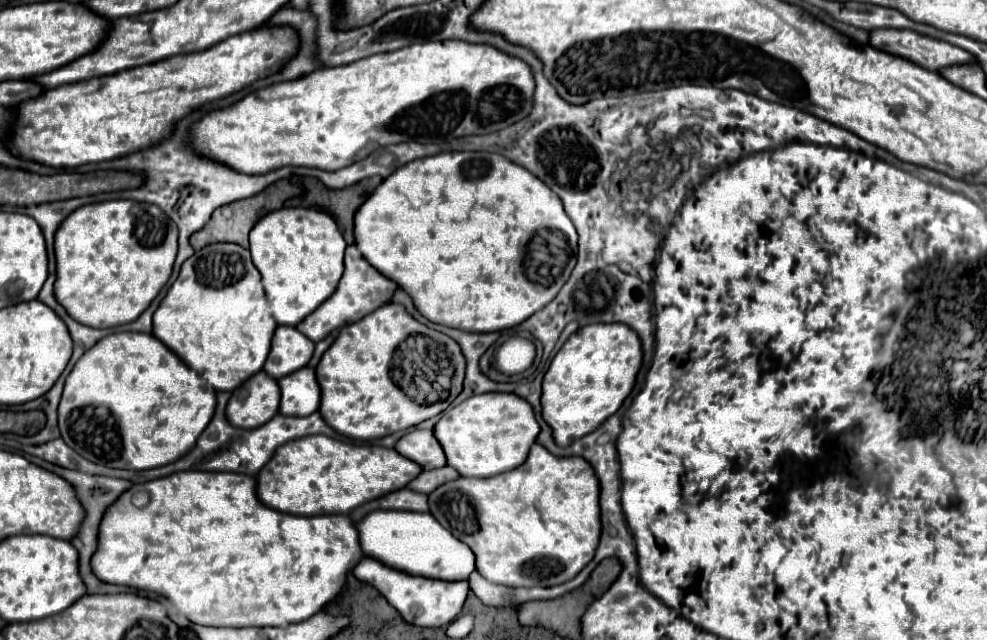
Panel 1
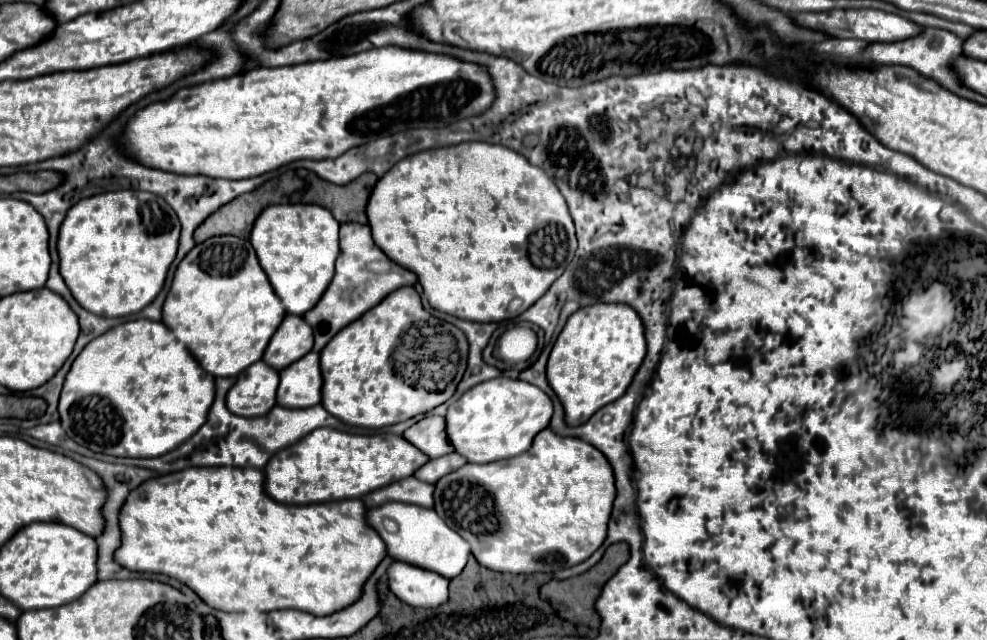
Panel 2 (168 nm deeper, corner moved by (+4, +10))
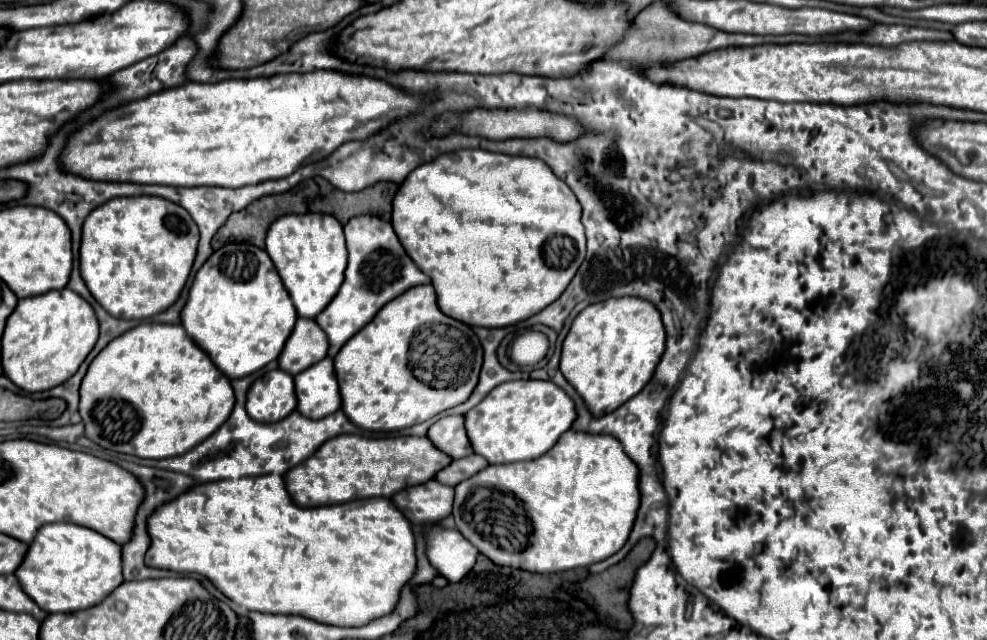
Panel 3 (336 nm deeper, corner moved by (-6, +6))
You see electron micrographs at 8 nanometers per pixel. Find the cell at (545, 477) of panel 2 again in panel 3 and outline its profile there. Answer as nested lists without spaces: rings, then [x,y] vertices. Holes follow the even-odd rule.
[[[568,430],[550,452],[546,452],[544,456],[540,456],[536,460],[514,462],[514,464],[504,464],[504,466],[488,466],[488,468],[480,470],[478,474],[474,474],[472,478],[460,482],[456,486],[456,500],[454,500],[452,516],[456,520],[458,530],[464,534],[464,538],[468,538],[468,542],[472,542],[484,556],[488,556],[498,566],[512,566],[512,568],[520,568],[520,570],[528,570],[528,572],[572,570],[572,568],[578,568],[578,566],[590,566],[594,562],[600,562],[600,560],[616,554],[626,544],[626,540],[630,536],[630,530],[632,530],[632,524],[636,520],[636,508],[640,506],[638,476],[640,476],[638,466],[628,458],[628,454],[624,454],[622,444],[614,436]]]

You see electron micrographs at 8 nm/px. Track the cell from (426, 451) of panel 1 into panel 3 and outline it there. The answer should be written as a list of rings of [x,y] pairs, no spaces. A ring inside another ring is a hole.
[[[444,416],[428,430],[428,438],[436,448],[452,458],[464,458],[474,454],[470,438],[464,428],[464,416]]]

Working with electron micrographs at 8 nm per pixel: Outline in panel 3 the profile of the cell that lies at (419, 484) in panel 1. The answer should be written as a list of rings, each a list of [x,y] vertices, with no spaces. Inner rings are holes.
[[[472,454],[472,456],[466,456],[466,458],[460,458],[460,460],[454,460],[450,466],[442,468],[438,474],[436,474],[436,480],[446,484],[446,486],[456,486],[460,484],[462,480],[474,476],[476,472],[484,470],[488,466],[488,460],[484,460],[484,456],[478,456],[478,454]]]

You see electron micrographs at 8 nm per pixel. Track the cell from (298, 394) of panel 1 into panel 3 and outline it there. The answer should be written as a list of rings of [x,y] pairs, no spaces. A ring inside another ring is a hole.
[[[324,358],[312,368],[294,376],[298,410],[308,418],[324,418],[340,410],[340,390],[332,358]]]

